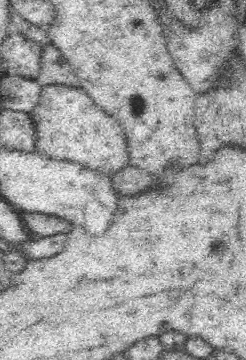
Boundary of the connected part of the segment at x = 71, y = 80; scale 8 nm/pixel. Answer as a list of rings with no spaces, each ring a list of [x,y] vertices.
[[[51,43],[44,45],[40,62],[40,73],[36,78],[44,87],[47,85],[67,85],[80,87],[79,79],[71,70],[69,61],[63,57],[61,51]]]

